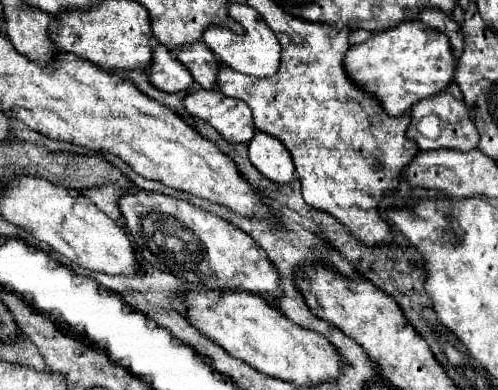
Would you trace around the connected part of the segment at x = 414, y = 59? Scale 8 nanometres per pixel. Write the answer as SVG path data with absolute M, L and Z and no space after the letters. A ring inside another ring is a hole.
M405 20L391 30L377 32L369 40L351 46L345 56L345 70L349 72L349 80L353 80L353 84L357 84L363 92L369 92L371 96L375 96L389 116L401 116L409 112L411 106L417 104L419 100L443 92L453 80L455 66L457 66L457 60L453 58L447 36L443 32L427 28L419 20Z

